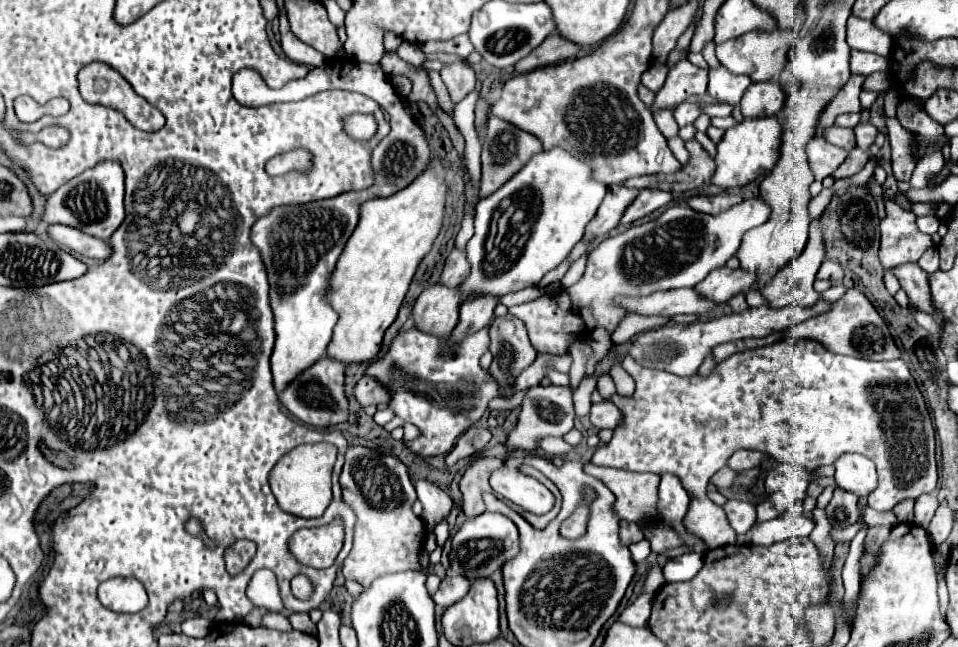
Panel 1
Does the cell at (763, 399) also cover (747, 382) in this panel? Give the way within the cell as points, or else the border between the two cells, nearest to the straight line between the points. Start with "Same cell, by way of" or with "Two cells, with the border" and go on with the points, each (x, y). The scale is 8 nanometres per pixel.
Same cell, by way of (758, 388)

